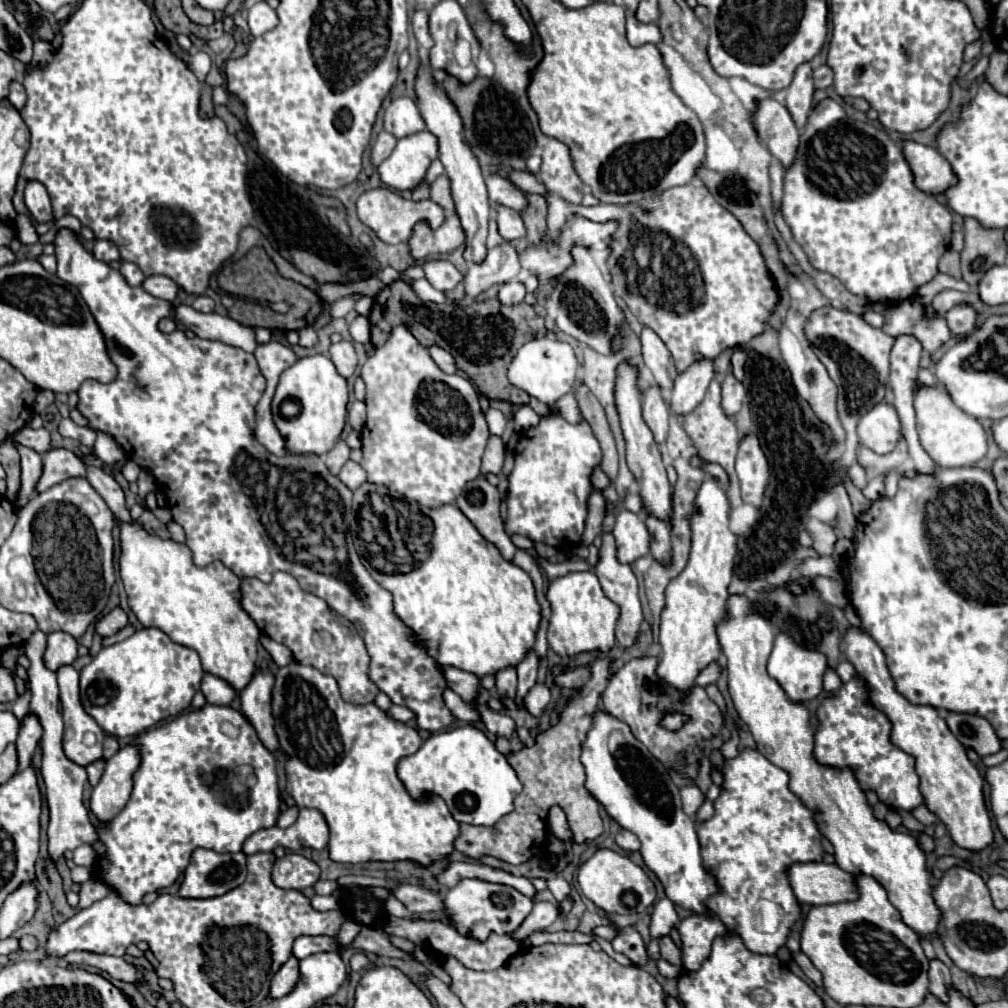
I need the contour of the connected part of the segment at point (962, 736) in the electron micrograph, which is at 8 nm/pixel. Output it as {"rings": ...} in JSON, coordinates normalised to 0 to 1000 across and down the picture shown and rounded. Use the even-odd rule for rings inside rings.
{"rings":[[[940,706],[938,718],[942,726],[960,742],[966,742],[970,750],[988,748],[992,740],[992,732],[988,730],[982,716],[970,708],[946,708]]]}

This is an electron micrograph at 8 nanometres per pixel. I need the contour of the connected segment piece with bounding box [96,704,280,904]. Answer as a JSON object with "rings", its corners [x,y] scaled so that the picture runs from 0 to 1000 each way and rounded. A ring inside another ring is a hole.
{"rings":[[[204,698],[202,702],[198,704],[190,704],[188,708],[179,708],[175,712],[171,712],[169,716],[161,718],[161,720],[155,720],[155,722],[149,722],[147,726],[139,728],[133,732],[133,738],[135,740],[141,740],[141,756],[137,760],[137,764],[133,766],[133,784],[129,788],[129,794],[127,798],[121,802],[121,806],[107,817],[107,823],[101,823],[99,825],[99,833],[105,837],[107,841],[107,853],[101,855],[101,867],[95,867],[97,871],[101,871],[103,875],[107,875],[113,883],[117,883],[117,887],[127,895],[127,897],[139,897],[141,889],[147,887],[147,885],[157,885],[161,881],[167,881],[171,879],[185,863],[187,855],[188,855],[188,847],[192,841],[200,839],[200,841],[206,841],[206,843],[214,843],[214,845],[236,845],[242,837],[242,833],[252,827],[254,823],[258,821],[268,821],[274,817],[274,812],[276,812],[276,806],[278,806],[278,786],[276,786],[276,774],[274,774],[274,762],[272,762],[272,750],[270,746],[266,746],[262,742],[262,738],[258,736],[258,732],[254,730],[254,724],[250,722],[250,718],[232,702],[228,700],[212,700],[212,698]],[[220,720],[228,720],[232,722],[232,726],[222,726]],[[236,758],[248,758],[252,764],[254,764],[254,772],[256,776],[250,780],[250,782],[236,782],[236,776],[234,780],[228,778],[230,776],[230,766],[232,766],[232,760]]]}

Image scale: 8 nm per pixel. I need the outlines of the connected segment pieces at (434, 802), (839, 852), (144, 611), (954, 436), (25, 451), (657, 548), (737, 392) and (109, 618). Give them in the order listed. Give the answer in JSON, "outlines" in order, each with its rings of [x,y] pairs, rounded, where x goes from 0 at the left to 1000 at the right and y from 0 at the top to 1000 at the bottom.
{"outlines":[[[[296,657],[276,663],[270,687],[270,706],[280,746],[288,748],[288,754],[284,756],[286,786],[296,800],[313,802],[321,808],[327,826],[326,850],[331,855],[357,857],[363,853],[409,853],[415,859],[425,861],[429,855],[442,853],[450,845],[456,817],[448,812],[442,796],[435,790],[421,796],[411,794],[393,768],[393,758],[417,742],[413,722],[385,712],[373,698],[351,700],[341,696],[329,671]]],[[[738,591],[722,593],[722,613],[712,619],[712,635],[722,655],[722,681],[728,702],[744,722],[750,744],[784,770],[784,784],[806,806],[817,831],[827,839],[829,857],[843,867],[861,867],[881,885],[881,893],[893,903],[895,913],[911,927],[929,927],[933,905],[923,889],[919,849],[905,827],[889,825],[867,812],[859,790],[843,762],[817,762],[806,752],[808,726],[802,720],[802,704],[780,692],[774,679],[762,671],[760,655],[768,637],[766,619],[750,609],[750,601]]],[[[121,520],[119,538],[119,571],[127,599],[141,621],[153,621],[171,637],[194,645],[202,667],[228,677],[236,687],[242,685],[254,669],[258,625],[236,601],[238,573],[218,558],[196,563],[185,540],[149,532],[139,520]]],[[[913,383],[913,387],[907,393],[907,405],[909,405],[909,427],[913,433],[913,440],[927,456],[927,460],[956,464],[956,462],[966,462],[970,456],[976,454],[980,446],[976,425],[968,415],[956,411],[950,403],[946,403],[937,383],[929,385]]],[[[14,437],[14,442],[16,442],[16,446],[18,446],[20,454],[22,454],[22,484],[20,484],[16,500],[24,502],[26,496],[34,490],[34,480],[42,470],[42,454],[40,454],[40,450],[36,446],[30,446],[28,442],[22,442],[16,437]]],[[[641,514],[641,524],[645,528],[645,552],[651,558],[665,558],[665,522],[663,518]]],[[[722,371],[720,377],[716,379],[716,407],[720,407],[720,411],[724,413],[732,411],[738,393],[740,393],[738,383],[726,371]]],[[[113,603],[111,607],[107,607],[97,619],[95,619],[95,627],[99,631],[113,631],[117,625],[121,625],[127,619],[127,611],[121,603]]]]}

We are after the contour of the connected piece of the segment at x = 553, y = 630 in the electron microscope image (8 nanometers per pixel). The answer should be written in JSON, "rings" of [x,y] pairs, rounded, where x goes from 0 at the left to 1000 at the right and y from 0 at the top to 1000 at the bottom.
{"rings":[[[585,565],[567,567],[563,571],[552,573],[546,579],[542,593],[548,603],[544,621],[544,639],[554,651],[567,653],[569,649],[575,647],[589,647],[589,645],[605,647],[605,643],[609,643],[611,637],[609,625],[615,611],[615,603],[599,591],[597,581],[589,567]]]}

